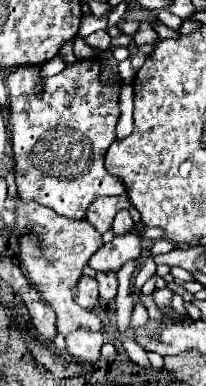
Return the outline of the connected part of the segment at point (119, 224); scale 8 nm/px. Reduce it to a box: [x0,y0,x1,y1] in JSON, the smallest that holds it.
[112,211,134,235]

